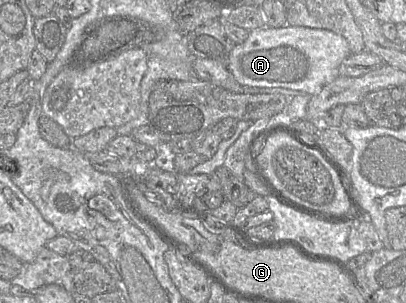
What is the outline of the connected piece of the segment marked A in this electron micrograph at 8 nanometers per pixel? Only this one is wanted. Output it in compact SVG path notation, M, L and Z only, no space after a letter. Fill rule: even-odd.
M267 26L250 30L247 39L233 47L227 69L243 87L284 88L312 96L340 76L339 67L351 54L347 40L330 30Z

